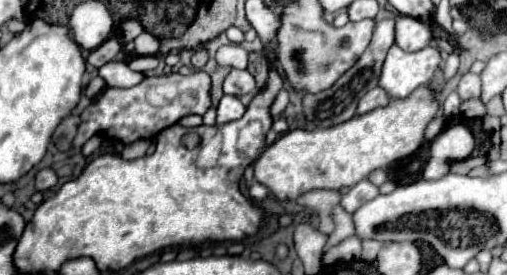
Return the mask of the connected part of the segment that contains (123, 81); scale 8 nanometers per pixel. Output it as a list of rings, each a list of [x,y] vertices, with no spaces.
[[[110,61],[98,69],[98,75],[106,81],[108,87],[134,87],[138,85],[144,75],[132,71],[124,61]]]

